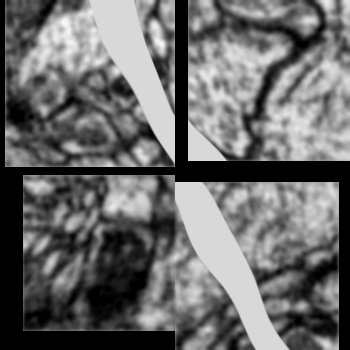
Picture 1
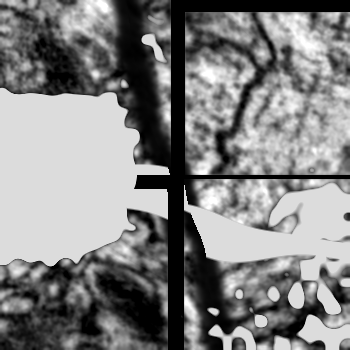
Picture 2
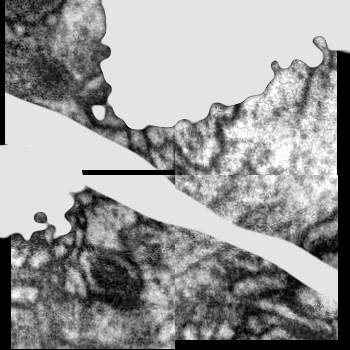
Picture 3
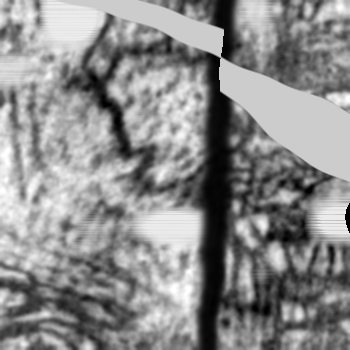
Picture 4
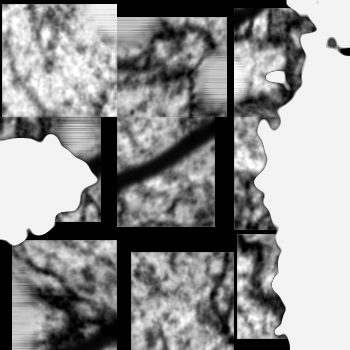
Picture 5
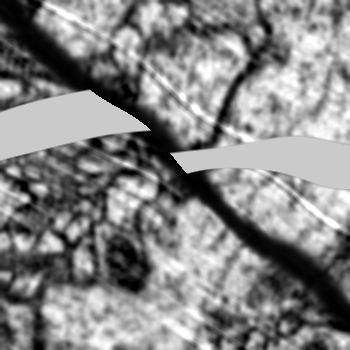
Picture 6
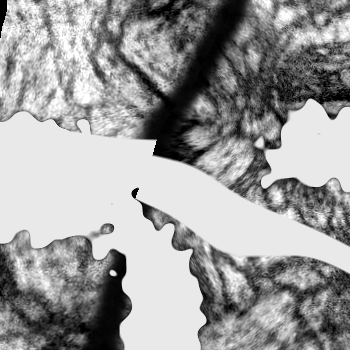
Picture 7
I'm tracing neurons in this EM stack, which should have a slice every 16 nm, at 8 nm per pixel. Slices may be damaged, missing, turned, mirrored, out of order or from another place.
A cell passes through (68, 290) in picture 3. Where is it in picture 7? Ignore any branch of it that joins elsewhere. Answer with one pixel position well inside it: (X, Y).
(239, 293)

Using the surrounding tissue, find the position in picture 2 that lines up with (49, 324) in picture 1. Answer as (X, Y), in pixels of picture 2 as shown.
(74, 336)

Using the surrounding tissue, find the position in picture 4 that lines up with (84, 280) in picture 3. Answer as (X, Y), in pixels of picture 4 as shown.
(235, 284)

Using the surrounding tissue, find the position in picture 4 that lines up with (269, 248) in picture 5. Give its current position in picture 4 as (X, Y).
(169, 146)

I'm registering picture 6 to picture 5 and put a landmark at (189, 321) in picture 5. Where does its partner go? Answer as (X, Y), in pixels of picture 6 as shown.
(299, 57)

